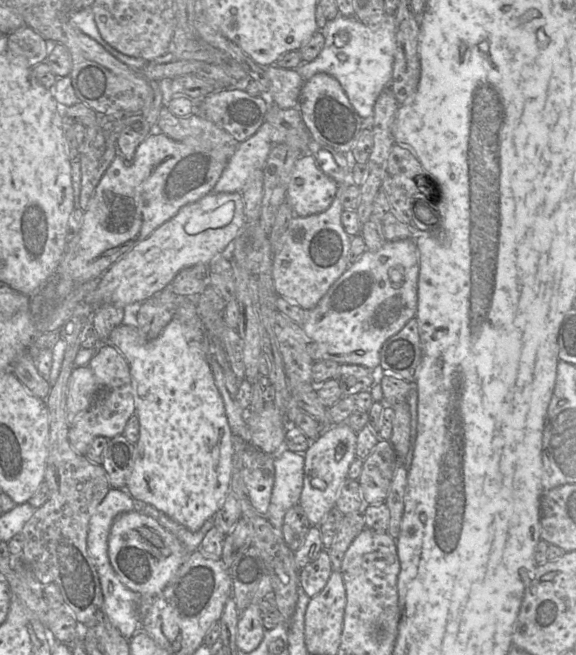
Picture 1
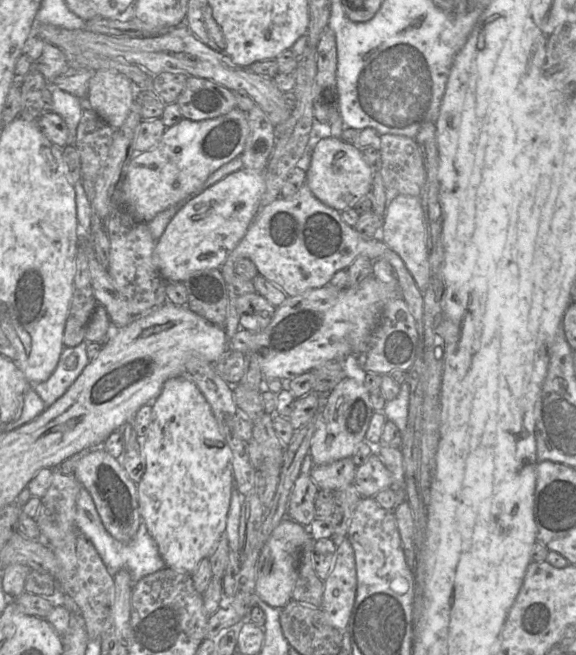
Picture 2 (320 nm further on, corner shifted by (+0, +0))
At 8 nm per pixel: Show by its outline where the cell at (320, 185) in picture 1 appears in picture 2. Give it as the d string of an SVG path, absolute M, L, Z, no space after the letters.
M331 136L321 139L315 148L310 148L306 184L323 204L342 212L368 197L372 190L373 170L364 161L361 150L353 144Z

